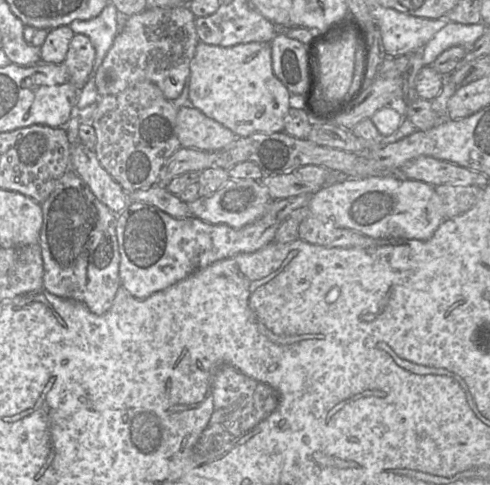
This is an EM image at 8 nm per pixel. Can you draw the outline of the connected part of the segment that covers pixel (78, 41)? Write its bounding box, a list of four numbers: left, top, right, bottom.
[63,34,95,92]

